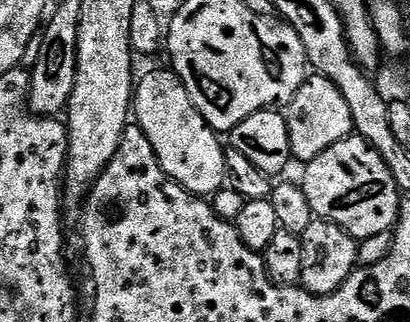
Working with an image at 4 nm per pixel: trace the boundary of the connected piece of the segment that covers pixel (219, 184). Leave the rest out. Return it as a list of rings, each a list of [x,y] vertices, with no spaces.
[[[172,68],[153,69],[142,77],[140,74],[133,90],[131,113],[143,135],[147,135],[161,170],[170,179],[202,199],[212,198],[213,194],[226,188],[226,146],[221,146],[222,138],[210,127],[207,119],[203,119],[187,87]]]

